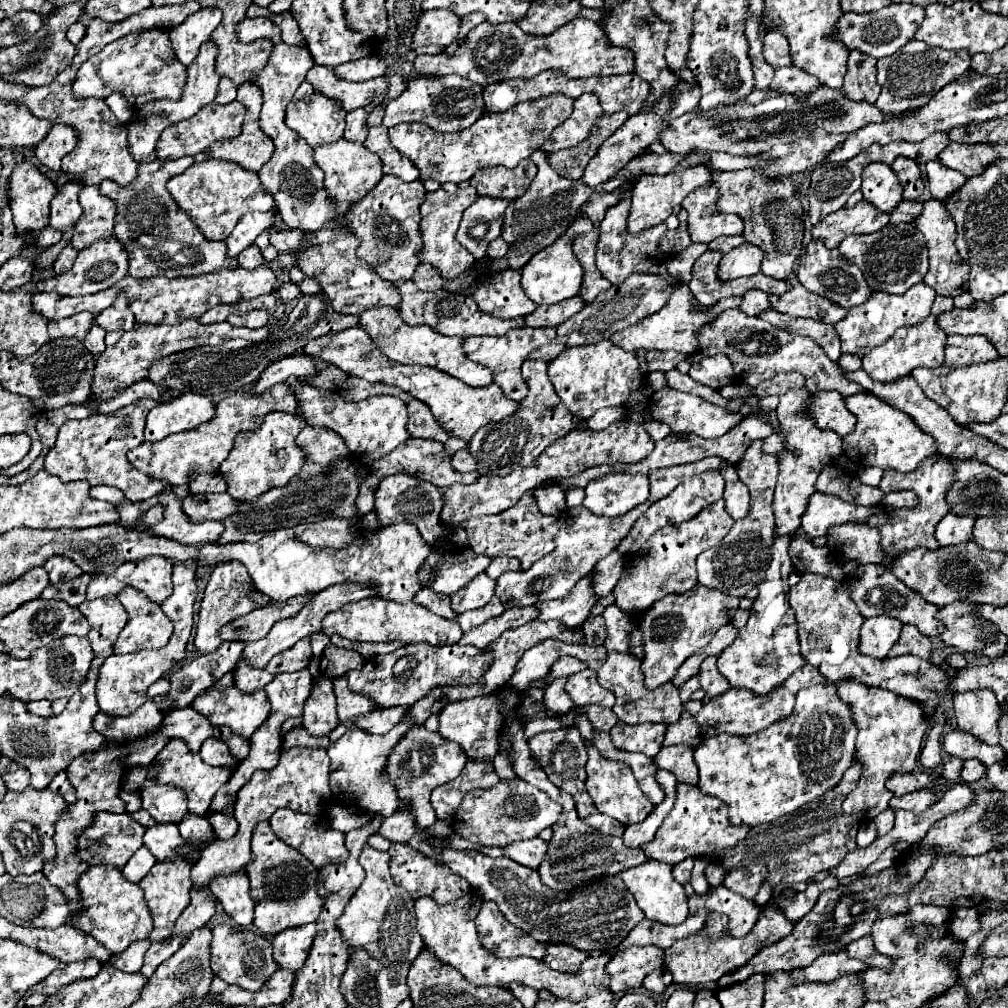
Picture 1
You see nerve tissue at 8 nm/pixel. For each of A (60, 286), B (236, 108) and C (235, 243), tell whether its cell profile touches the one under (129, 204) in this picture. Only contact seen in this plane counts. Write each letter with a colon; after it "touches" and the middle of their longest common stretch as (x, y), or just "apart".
A: touches (126, 252)
B: touches (175, 158)
C: touches (227, 250)

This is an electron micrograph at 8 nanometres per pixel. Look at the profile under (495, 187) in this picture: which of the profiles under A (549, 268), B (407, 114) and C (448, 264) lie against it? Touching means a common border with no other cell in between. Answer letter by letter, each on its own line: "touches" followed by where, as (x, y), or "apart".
A: apart
B: apart
C: touches (474, 188)

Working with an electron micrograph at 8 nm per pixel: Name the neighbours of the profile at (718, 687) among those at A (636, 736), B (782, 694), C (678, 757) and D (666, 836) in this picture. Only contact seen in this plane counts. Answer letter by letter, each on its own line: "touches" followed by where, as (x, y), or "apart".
A: apart
B: touches (721, 694)
C: apart
D: apart

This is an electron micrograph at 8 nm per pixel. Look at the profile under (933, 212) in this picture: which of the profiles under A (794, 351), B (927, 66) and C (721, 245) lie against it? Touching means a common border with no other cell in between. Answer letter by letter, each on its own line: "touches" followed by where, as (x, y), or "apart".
A: apart
B: apart
C: apart

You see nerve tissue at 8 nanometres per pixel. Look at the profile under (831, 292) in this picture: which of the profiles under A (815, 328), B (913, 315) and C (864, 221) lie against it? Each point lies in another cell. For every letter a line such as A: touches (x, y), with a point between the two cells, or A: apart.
A: apart
B: touches (862, 302)
C: touches (824, 244)

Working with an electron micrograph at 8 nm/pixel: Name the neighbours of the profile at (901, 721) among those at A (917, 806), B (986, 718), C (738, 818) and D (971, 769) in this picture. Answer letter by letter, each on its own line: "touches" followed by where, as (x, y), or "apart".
A: touches (889, 801)
B: apart
C: touches (851, 716)
D: apart

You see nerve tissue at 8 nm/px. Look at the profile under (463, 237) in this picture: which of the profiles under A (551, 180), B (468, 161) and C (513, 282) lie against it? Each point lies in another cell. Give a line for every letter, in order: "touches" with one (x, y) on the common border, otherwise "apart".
A: touches (503, 216)
B: apart
C: apart

